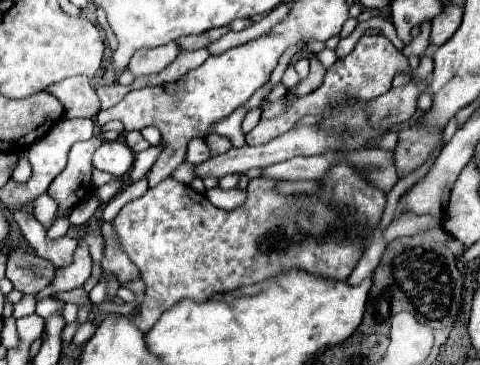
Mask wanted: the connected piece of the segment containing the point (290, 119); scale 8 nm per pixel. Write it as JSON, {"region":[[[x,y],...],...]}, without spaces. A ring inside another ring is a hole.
{"region":[[[363,35],[359,39],[359,43],[355,45],[355,49],[343,57],[343,59],[337,59],[325,73],[325,79],[321,83],[319,89],[303,95],[303,97],[295,97],[287,103],[285,111],[279,115],[279,117],[273,117],[273,119],[261,119],[257,123],[257,127],[253,131],[249,131],[245,135],[245,141],[249,145],[261,145],[261,143],[267,143],[283,133],[287,133],[303,115],[321,115],[325,109],[327,109],[327,103],[331,103],[333,99],[337,99],[339,95],[355,95],[363,101],[371,101],[371,99],[377,99],[379,95],[387,93],[391,89],[391,81],[395,77],[395,73],[409,73],[409,63],[405,59],[405,55],[401,51],[397,51],[393,47],[393,43],[383,37],[383,35],[375,35],[375,37],[369,37],[369,35]]]}

